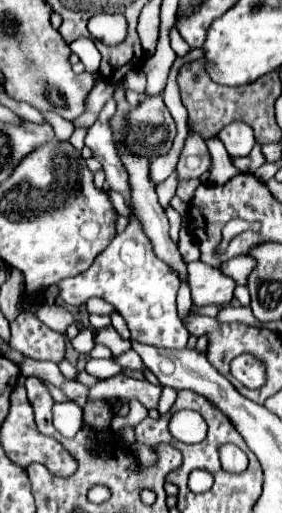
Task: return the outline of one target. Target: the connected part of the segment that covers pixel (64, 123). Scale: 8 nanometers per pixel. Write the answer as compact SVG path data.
M43 111L41 115L45 117L45 121L49 121L49 123L53 125L53 129L55 129L55 139L57 139L59 143L69 141L69 137L71 137L71 133L73 133L73 125L71 125L67 119L63 119L61 115L51 113L51 111Z

